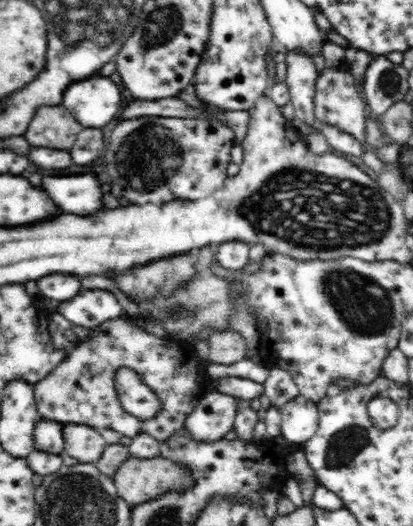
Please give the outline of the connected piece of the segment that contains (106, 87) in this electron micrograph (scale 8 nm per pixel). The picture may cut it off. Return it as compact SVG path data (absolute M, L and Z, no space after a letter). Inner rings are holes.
M106 76L76 80L66 87L62 105L83 128L108 128L120 109L120 89Z

